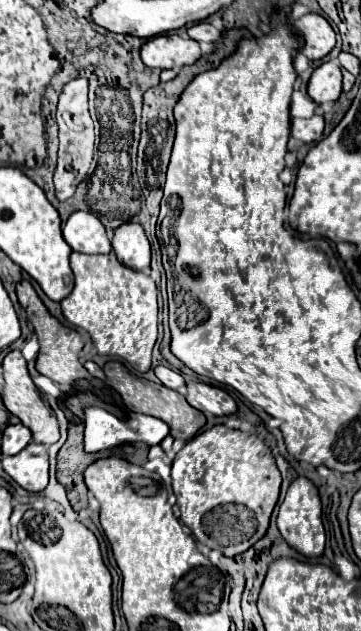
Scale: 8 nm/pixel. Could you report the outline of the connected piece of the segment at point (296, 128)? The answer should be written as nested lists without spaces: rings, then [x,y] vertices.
[[[315,114],[307,120],[291,120],[291,136],[305,142],[305,144],[311,144],[311,142],[317,142],[323,134],[323,116]]]

